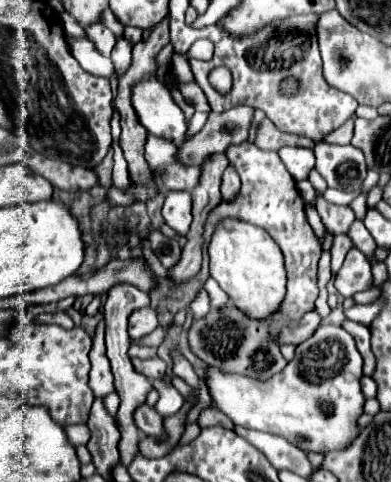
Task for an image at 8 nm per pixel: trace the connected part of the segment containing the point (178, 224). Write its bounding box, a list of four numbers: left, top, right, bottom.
[162,192,192,236]

